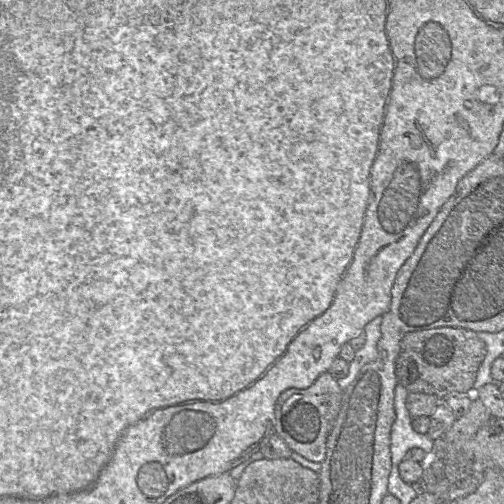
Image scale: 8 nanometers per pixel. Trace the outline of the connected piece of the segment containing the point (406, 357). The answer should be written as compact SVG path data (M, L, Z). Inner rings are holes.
M453 327L414 331L407 333L401 341L395 373L398 383L411 393L430 394L439 399L472 394L485 355L486 345L474 331Z

